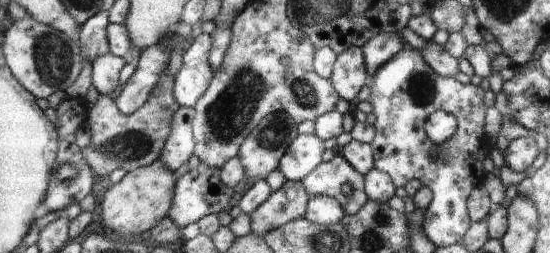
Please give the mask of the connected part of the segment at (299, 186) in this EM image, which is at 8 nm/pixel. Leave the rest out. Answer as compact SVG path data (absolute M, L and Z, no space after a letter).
M286 180L283 186L272 193L263 205L250 215L252 231L264 237L290 221L303 218L310 196L303 182Z

